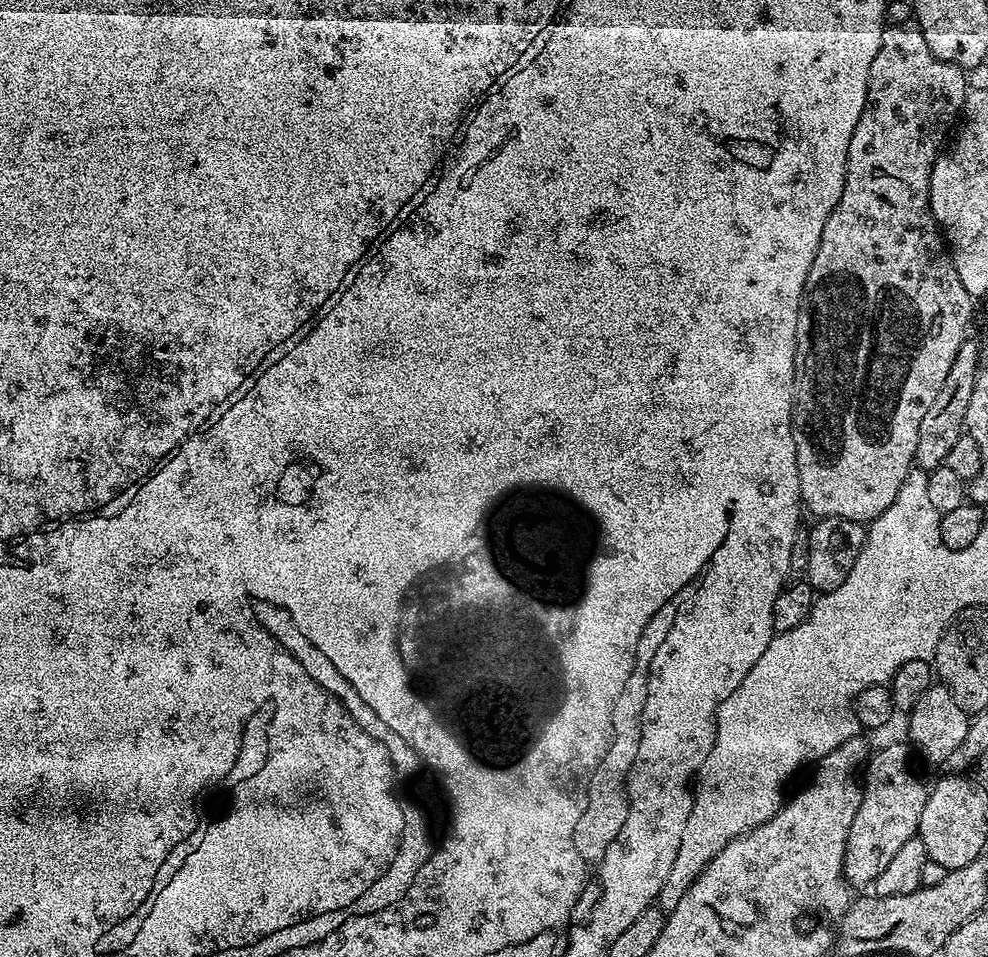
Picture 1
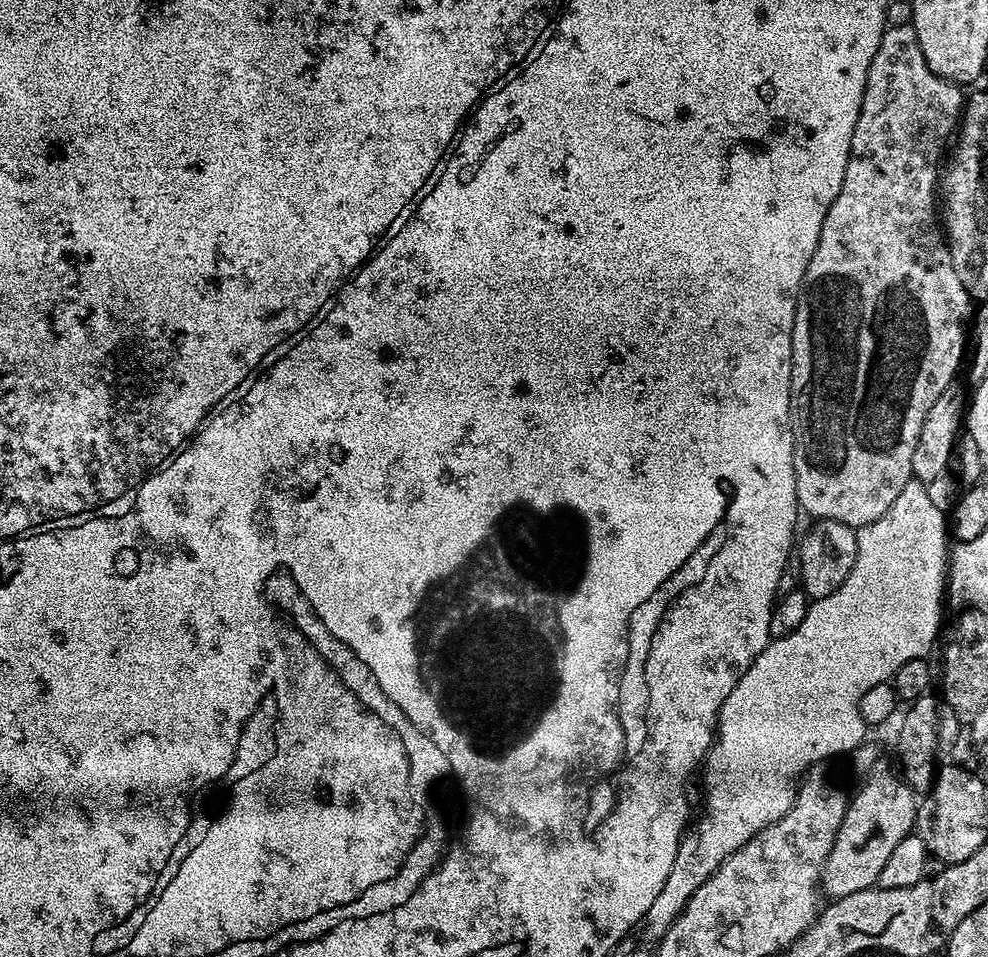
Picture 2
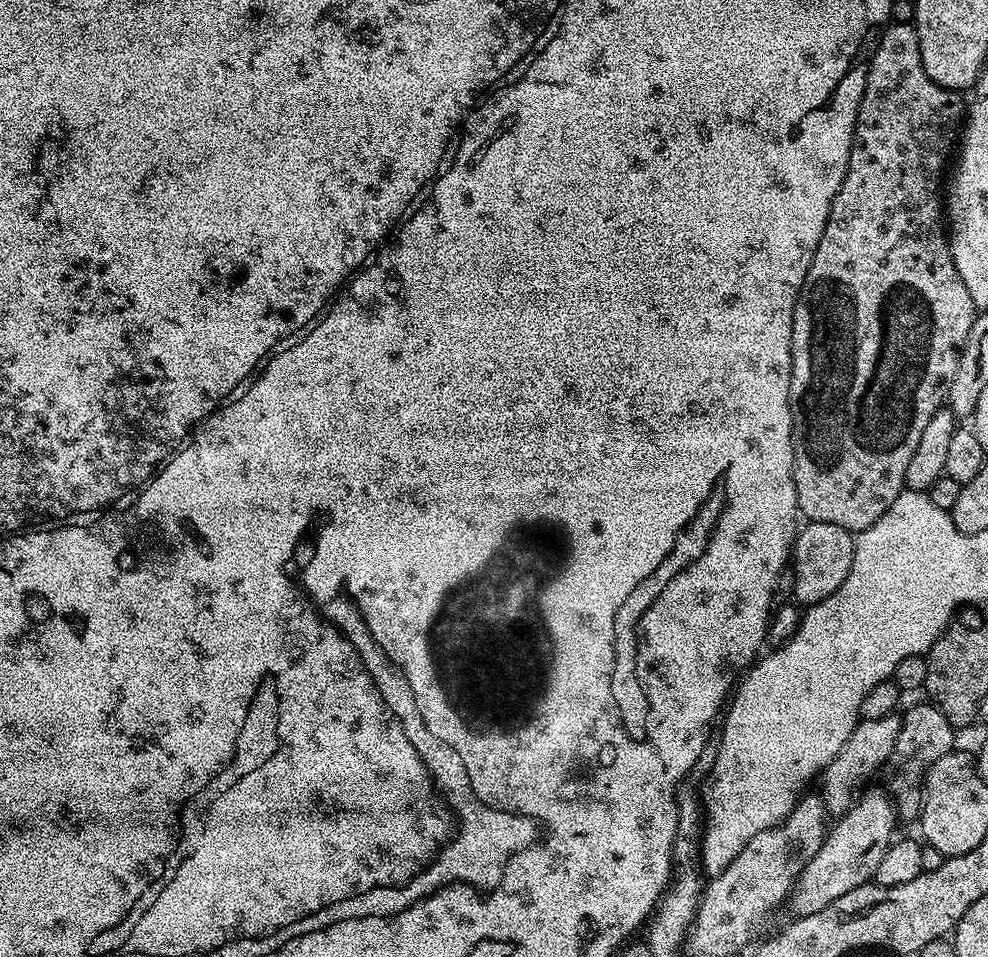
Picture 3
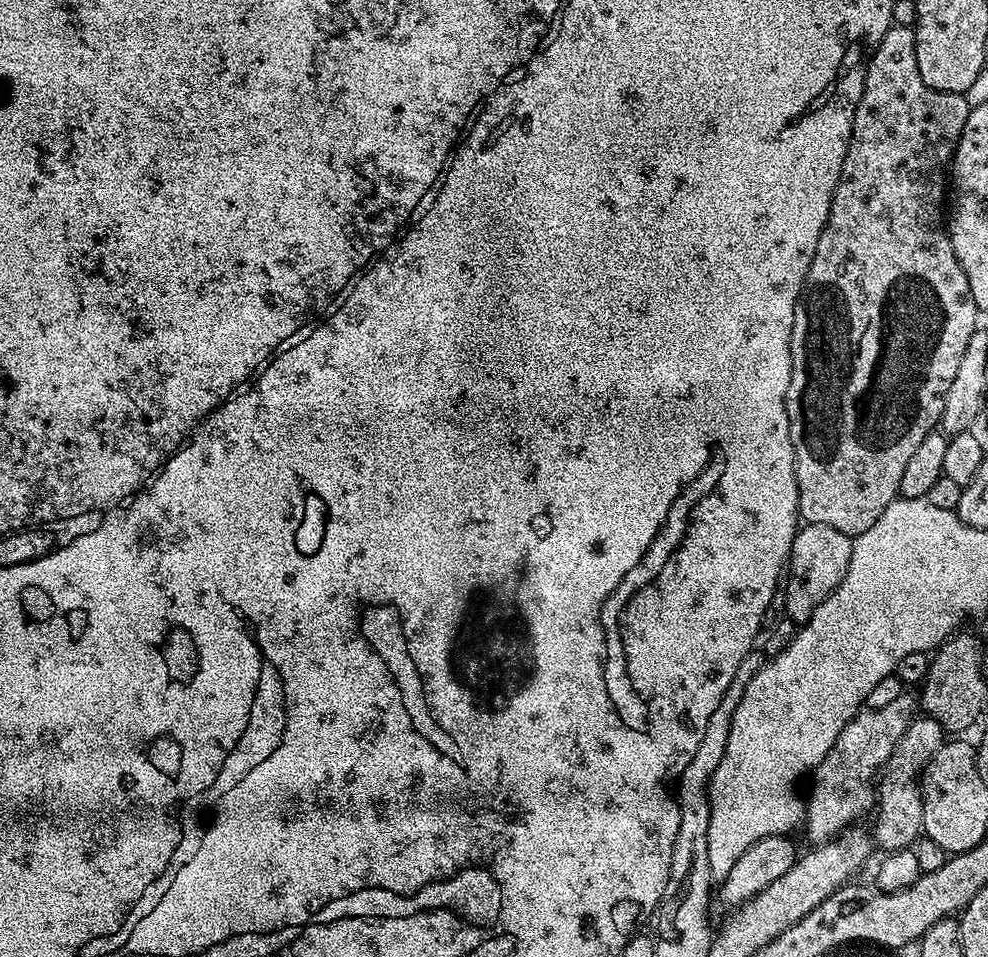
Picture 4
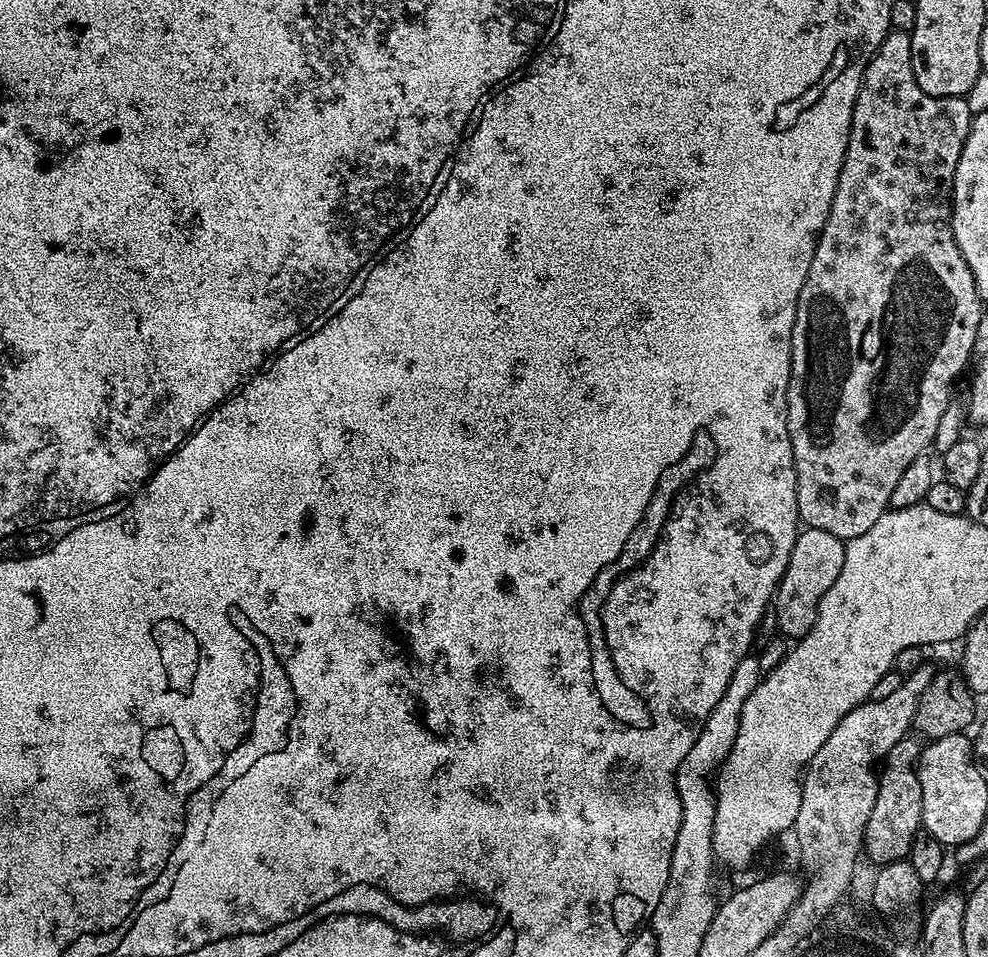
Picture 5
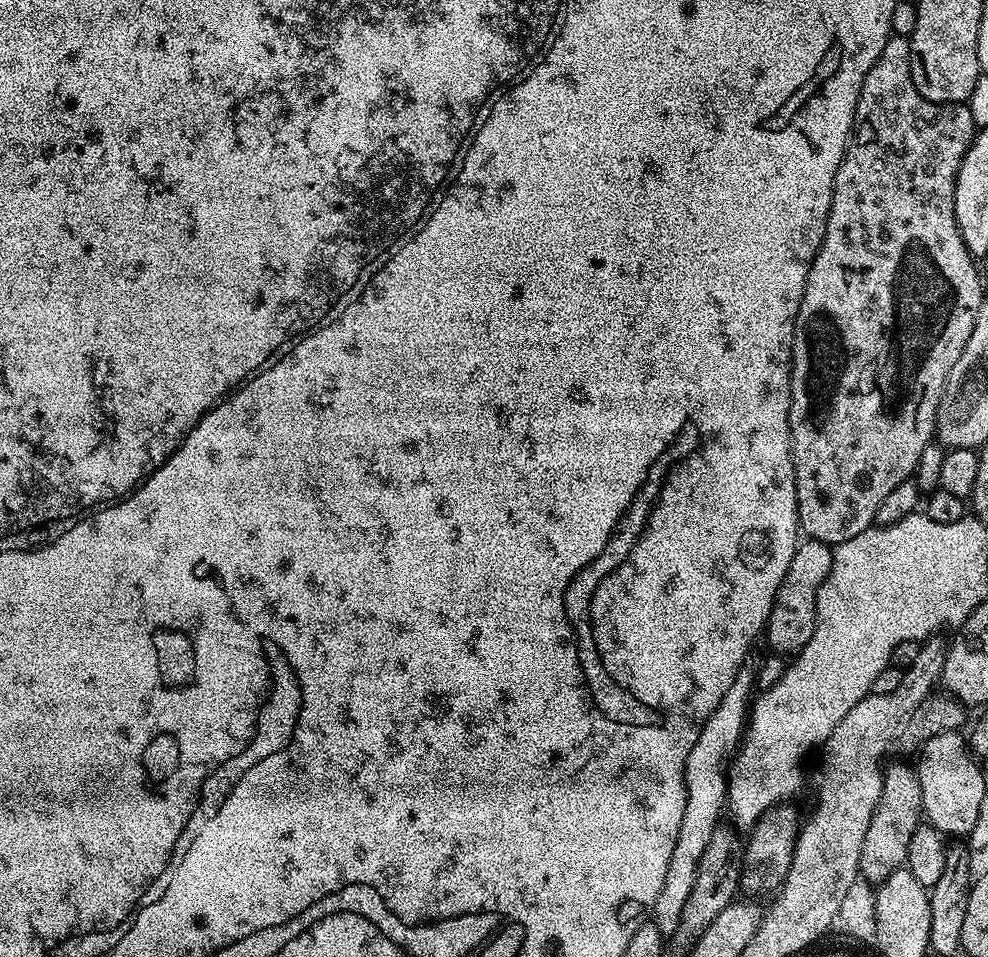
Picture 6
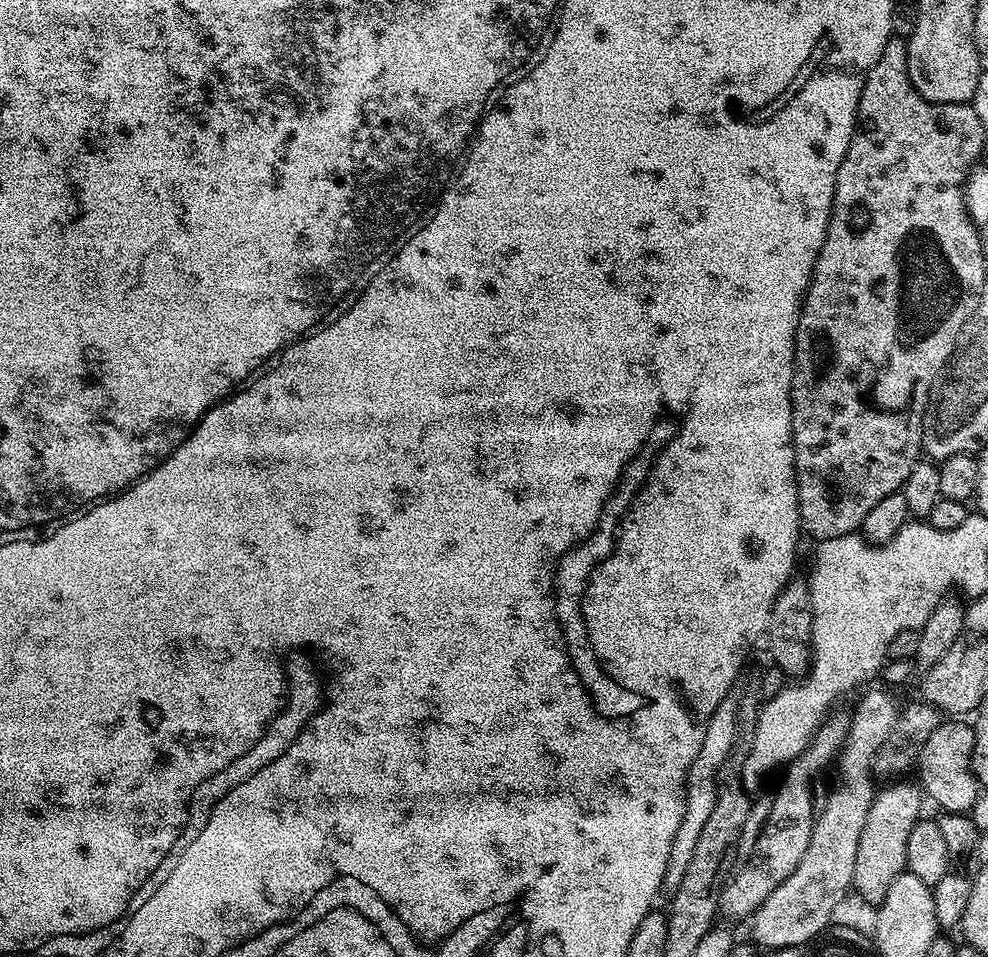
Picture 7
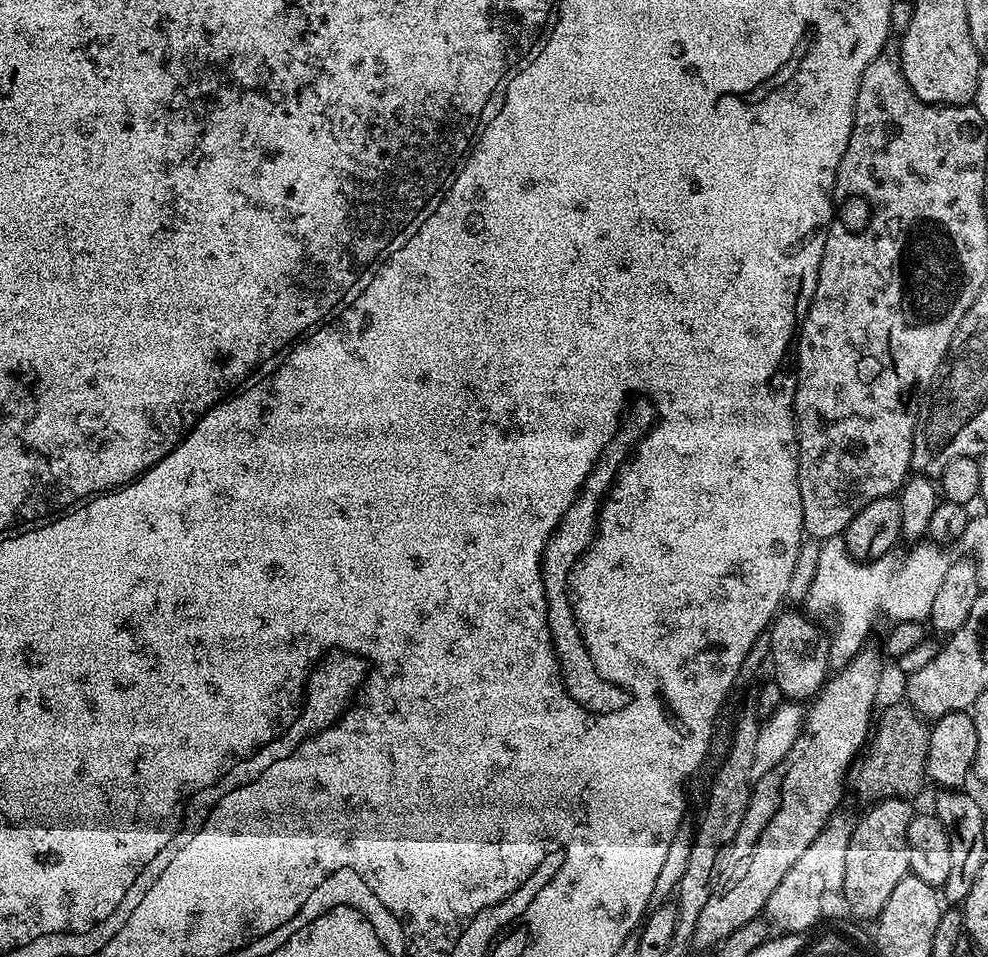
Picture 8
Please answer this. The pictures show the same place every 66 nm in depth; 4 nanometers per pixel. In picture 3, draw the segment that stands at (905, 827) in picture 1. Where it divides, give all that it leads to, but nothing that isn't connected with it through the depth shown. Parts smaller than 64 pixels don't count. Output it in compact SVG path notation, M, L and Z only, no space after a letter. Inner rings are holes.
M883 787L871 788L861 791L856 803L829 827L818 854L810 858L797 878L790 897L793 917L818 914L818 910L826 910L830 902L838 902L842 894L850 894L850 890L869 883L875 877L882 854L886 854L897 835L898 817L896 805L887 791Z

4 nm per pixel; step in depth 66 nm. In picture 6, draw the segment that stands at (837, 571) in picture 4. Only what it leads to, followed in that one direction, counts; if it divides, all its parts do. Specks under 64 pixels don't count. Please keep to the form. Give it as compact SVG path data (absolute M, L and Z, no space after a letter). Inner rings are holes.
M804 538L797 543L794 558L790 558L790 570L786 570L786 578L782 578L782 586L778 586L778 594L774 598L772 609L768 615L766 639L768 647L773 653L795 654L803 650L806 642L810 642L816 625L816 592L822 586L822 582L826 582L826 578L830 574L833 551L833 545L824 544L821 540Z

